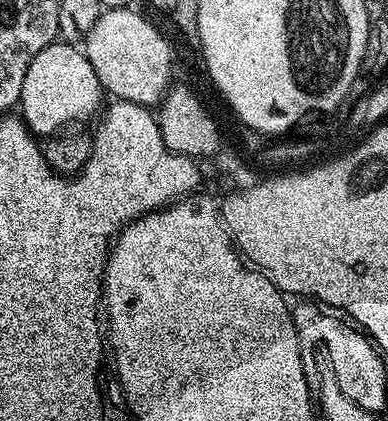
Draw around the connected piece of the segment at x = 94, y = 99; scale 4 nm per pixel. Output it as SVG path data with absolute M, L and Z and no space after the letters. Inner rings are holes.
M57 41L42 49L42 53L30 61L26 81L22 81L18 111L33 135L52 137L71 128L68 127L71 123L84 123L92 114L95 116L102 107L100 95L100 82L83 50L79 46Z

